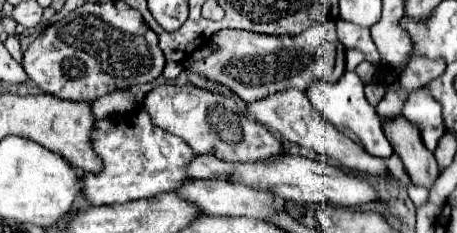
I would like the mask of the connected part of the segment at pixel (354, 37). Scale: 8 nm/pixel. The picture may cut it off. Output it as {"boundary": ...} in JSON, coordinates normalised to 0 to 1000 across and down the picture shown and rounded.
{"boundary":[[[748,82],[735,90],[740,116],[740,159],[753,185],[757,210],[788,210],[801,236],[801,262],[832,279],[832,236],[810,167],[810,124],[805,116],[788,116],[775,99],[753,99]]]}

